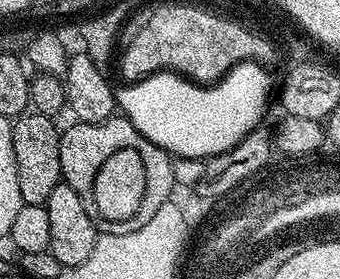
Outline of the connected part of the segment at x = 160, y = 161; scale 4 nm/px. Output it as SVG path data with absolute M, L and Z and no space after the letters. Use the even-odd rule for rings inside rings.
M114 115L99 123L77 121L69 130L64 130L59 139L59 167L62 182L67 187L71 187L71 191L75 191L75 195L79 195L79 200L87 210L87 216L91 219L98 234L123 235L127 231L139 231L139 227L143 227L143 223L147 223L147 219L151 219L151 215L155 215L155 211L159 211L159 207L163 207L163 203L171 200L174 196L173 189L175 190L175 182L171 175L172 162L173 157L166 149L160 149L158 145L147 140L124 115ZM126 147L131 151L137 149L137 153L141 153L141 161L145 161L145 177L149 177L149 193L143 194L143 199L137 202L141 213L137 213L137 217L133 217L133 221L125 221L125 225L109 225L109 221L97 217L97 209L89 201L89 192L91 192L91 183L95 179L95 171L99 171L99 166L109 156L115 155L115 151L126 149Z

